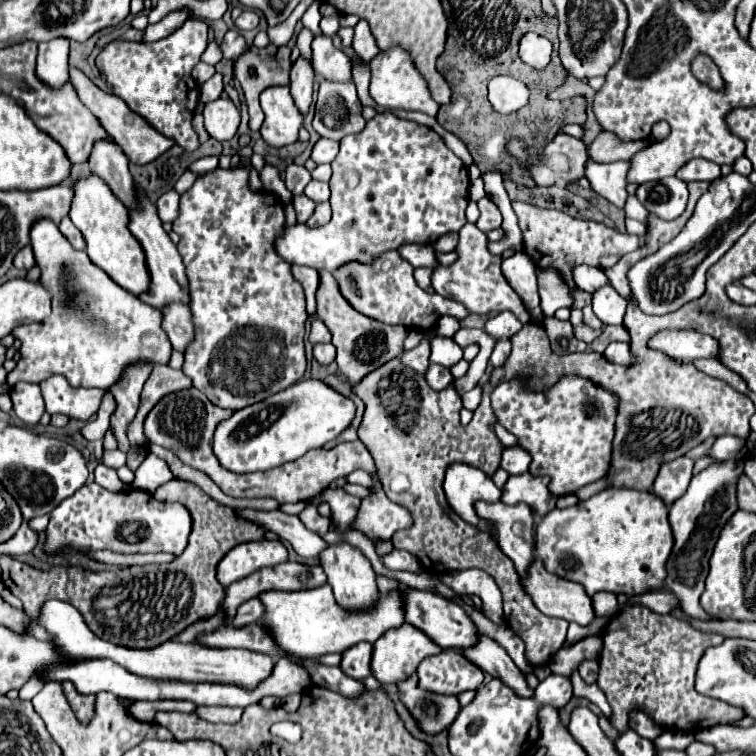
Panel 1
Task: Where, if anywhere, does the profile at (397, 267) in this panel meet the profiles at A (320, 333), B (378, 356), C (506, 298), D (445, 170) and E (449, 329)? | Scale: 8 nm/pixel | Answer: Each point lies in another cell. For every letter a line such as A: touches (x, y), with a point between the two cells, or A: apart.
A: apart
B: touches (360, 311)
C: touches (454, 300)
D: touches (364, 263)
E: touches (444, 315)

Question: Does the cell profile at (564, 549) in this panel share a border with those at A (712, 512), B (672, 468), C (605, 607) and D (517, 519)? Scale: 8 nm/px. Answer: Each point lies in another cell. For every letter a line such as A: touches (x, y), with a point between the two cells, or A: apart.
A: touches (672, 545)
B: touches (660, 498)
C: touches (604, 590)
D: touches (535, 539)

